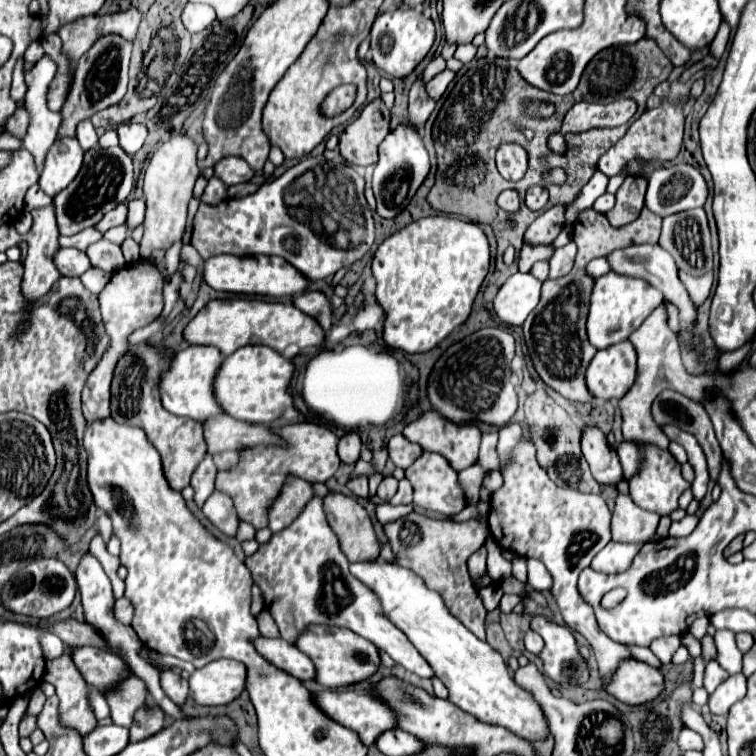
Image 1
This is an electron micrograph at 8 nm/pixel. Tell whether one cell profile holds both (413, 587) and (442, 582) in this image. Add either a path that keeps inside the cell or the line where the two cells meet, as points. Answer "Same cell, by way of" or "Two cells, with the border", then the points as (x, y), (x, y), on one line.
Two cells, with the border (396, 563), (417, 573), (417, 576), (420, 576), (421, 580), (424, 580), (424, 583), (430, 589), (437, 591), (442, 596), (448, 611), (458, 619)

